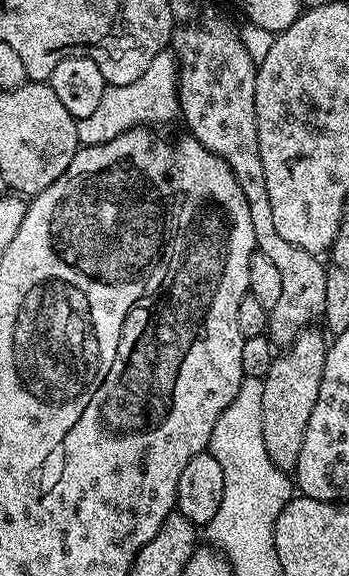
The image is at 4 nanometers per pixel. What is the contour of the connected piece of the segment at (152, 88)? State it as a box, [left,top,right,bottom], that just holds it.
[77,53,179,145]

